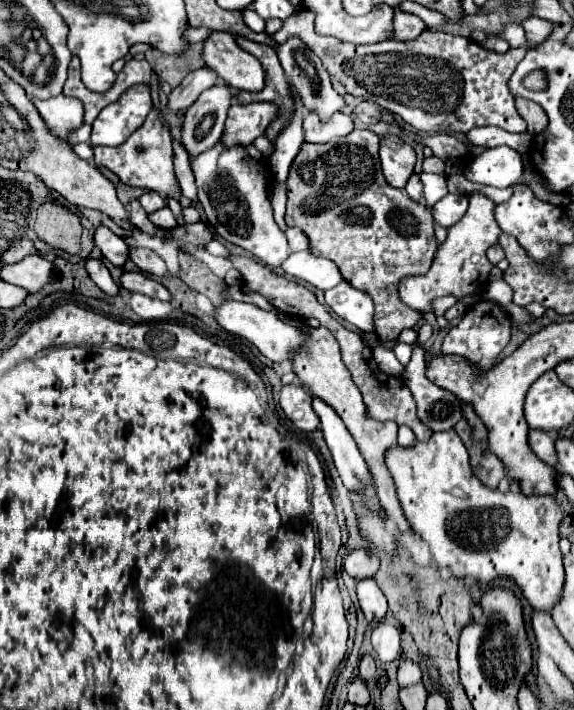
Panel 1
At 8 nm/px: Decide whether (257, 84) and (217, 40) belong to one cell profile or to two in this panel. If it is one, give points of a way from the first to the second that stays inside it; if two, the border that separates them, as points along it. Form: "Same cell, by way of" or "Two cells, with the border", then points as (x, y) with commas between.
Same cell, by way of (236, 52)

